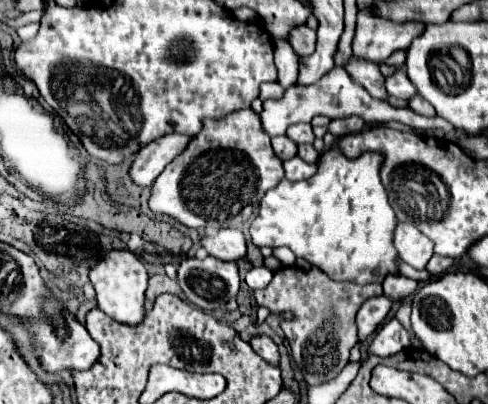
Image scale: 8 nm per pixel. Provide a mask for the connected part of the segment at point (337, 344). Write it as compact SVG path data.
M288 266L288 268L276 270L272 282L266 288L256 290L254 298L256 298L258 306L268 306L272 312L278 312L278 314L292 312L290 320L280 320L280 328L284 330L284 334L290 342L292 356L294 356L298 368L302 368L302 372L304 372L304 380L310 386L316 386L320 382L334 378L348 364L350 348L354 344L358 344L358 330L356 330L356 322L354 322L356 312L360 310L360 306L368 298L372 298L376 294L382 294L382 284L360 286L360 284L354 284L354 282L336 282L316 266L312 266L310 270L300 270L296 266Z

